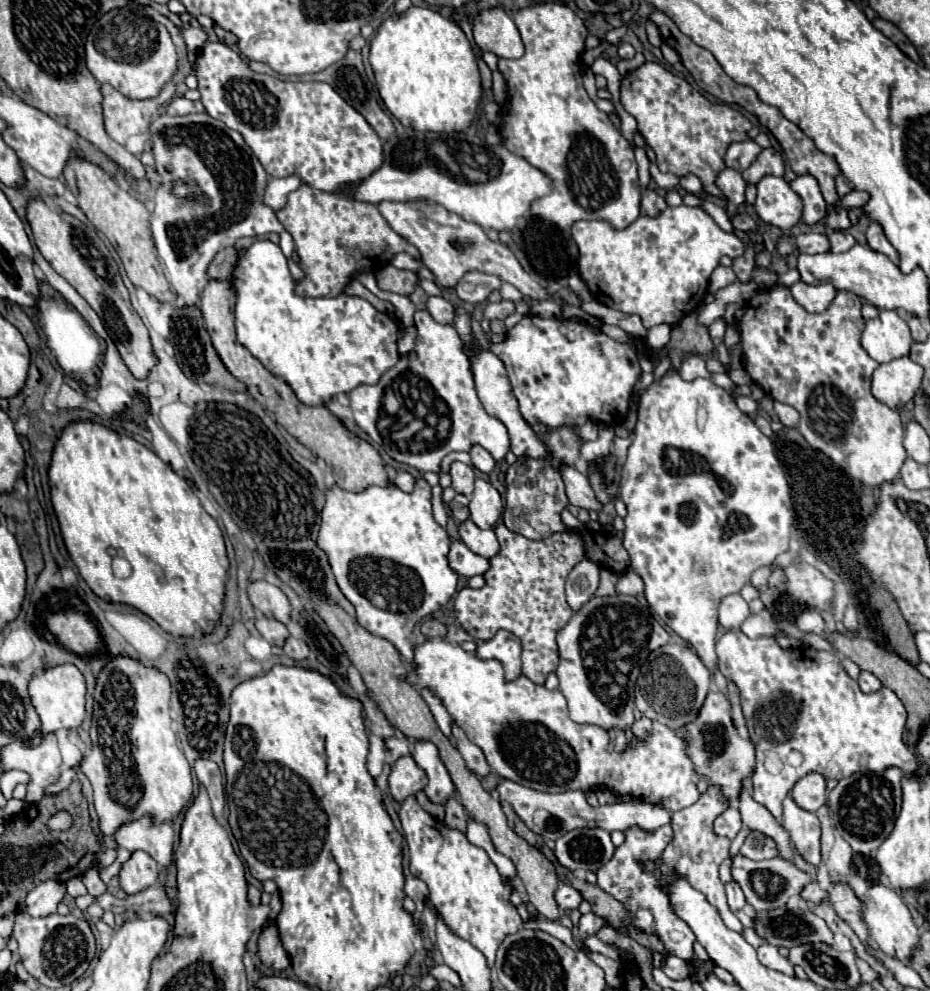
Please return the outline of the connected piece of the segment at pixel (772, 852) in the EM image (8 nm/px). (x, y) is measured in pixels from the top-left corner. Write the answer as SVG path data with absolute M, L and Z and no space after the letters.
M752 831L752 833L746 837L746 841L744 841L740 853L742 853L744 857L748 857L748 859L754 859L754 861L772 859L772 857L778 855L774 841L772 841L770 837L766 837L766 835L758 833L758 831Z

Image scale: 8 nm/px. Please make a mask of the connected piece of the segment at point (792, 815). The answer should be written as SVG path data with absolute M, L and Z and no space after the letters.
M790 797L784 799L782 823L788 829L794 849L814 867L820 867L820 821L814 813L800 809Z

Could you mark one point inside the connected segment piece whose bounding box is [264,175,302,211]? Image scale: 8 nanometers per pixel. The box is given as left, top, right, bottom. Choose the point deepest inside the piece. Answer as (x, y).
(277, 189)

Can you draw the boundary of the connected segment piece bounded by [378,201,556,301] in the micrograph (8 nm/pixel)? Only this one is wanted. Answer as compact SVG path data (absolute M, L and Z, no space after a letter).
M380 201L378 209L396 233L400 233L412 245L418 247L422 263L436 275L436 283L440 287L454 287L460 281L460 277L472 269L498 271L498 277L502 281L512 283L534 301L556 299L556 295L548 293L530 273L522 269L514 253L504 243L490 241L480 225L456 217L456 213L440 209L440 205L436 205L436 209L432 209L432 205L420 205L420 201L412 201L412 205L404 205L404 201Z

